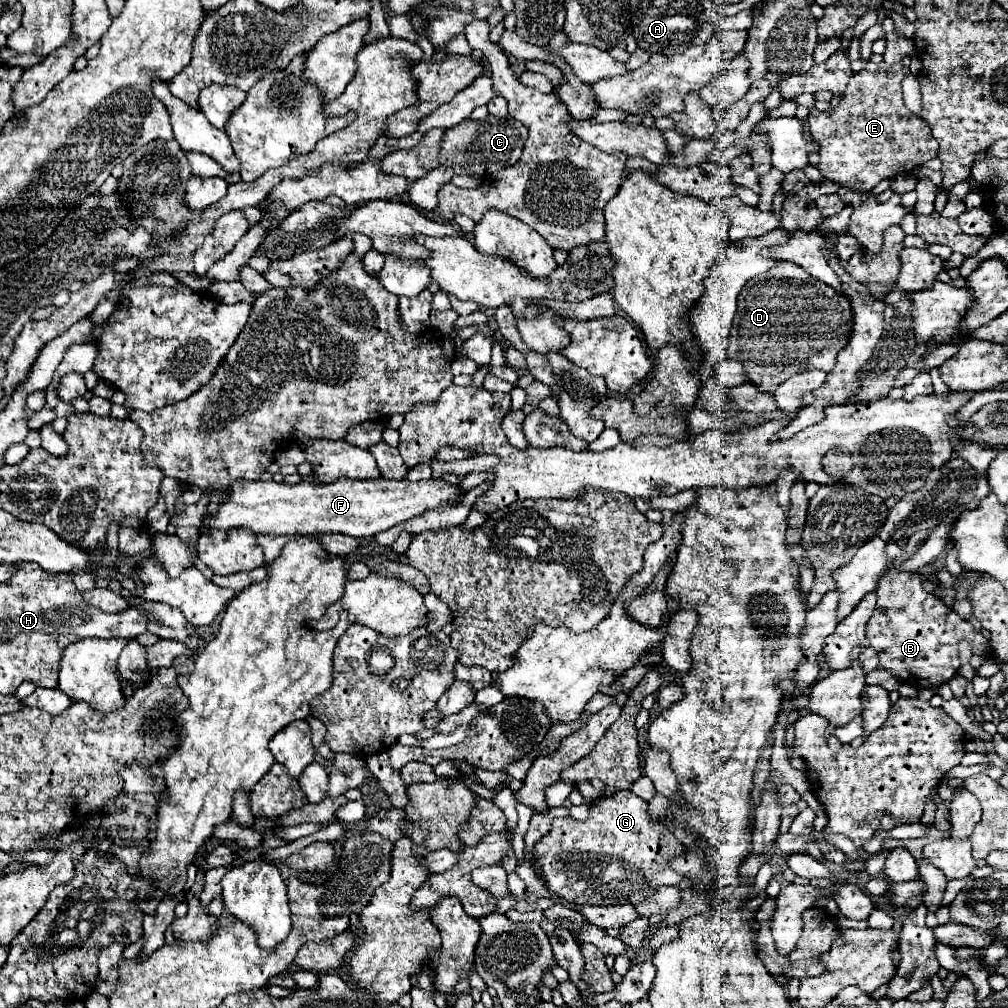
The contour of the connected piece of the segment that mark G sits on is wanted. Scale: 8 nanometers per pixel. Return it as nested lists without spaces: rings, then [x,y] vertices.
[[[619,791],[613,797],[601,797],[591,805],[589,817],[585,821],[575,819],[553,819],[551,831],[535,845],[535,859],[543,865],[545,885],[551,893],[583,905],[621,905],[639,903],[661,885],[681,883],[681,875],[667,865],[667,857],[683,851],[683,845],[675,835],[663,825],[653,823],[647,815],[647,803],[633,791]]]

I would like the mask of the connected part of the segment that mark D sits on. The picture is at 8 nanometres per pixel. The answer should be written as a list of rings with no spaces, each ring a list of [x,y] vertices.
[[[781,261],[767,275],[751,279],[737,301],[727,359],[739,361],[751,383],[763,393],[775,393],[785,379],[807,369],[829,373],[835,367],[835,357],[851,339],[853,309],[849,299],[793,263]]]

